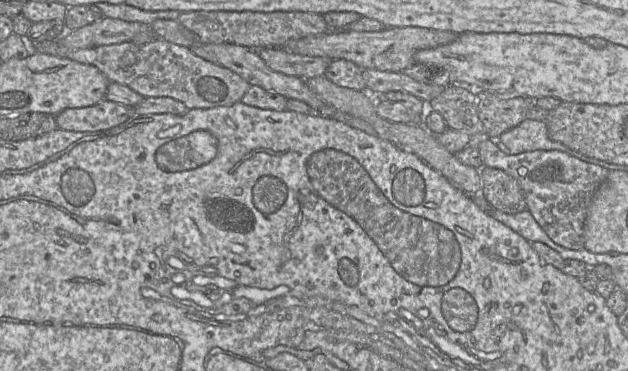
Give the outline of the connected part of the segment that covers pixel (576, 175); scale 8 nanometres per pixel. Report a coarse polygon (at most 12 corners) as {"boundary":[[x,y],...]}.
{"boundary":[[474,139],[483,166],[518,182],[551,240],[584,248],[608,169],[559,150],[507,155]]}

